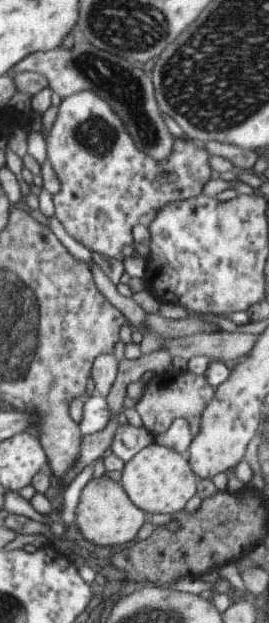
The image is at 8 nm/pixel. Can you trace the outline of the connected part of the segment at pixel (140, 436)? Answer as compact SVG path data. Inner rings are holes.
M132 424L119 425L111 445L112 453L124 463L130 461L143 447L156 441L156 436L144 425L137 428Z

